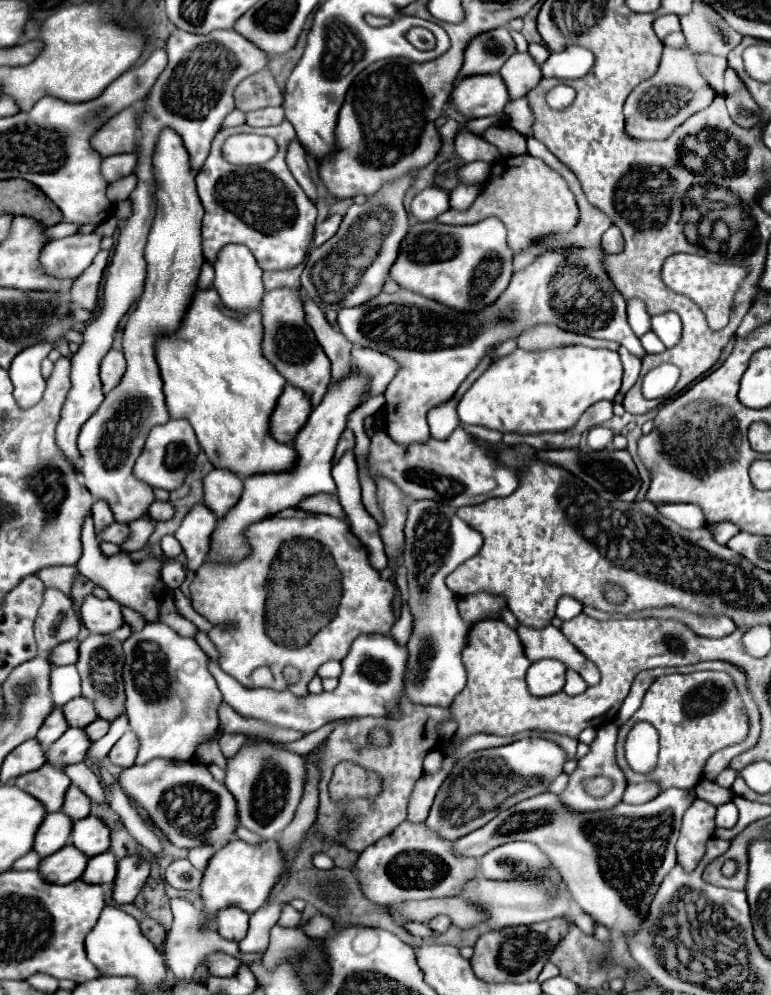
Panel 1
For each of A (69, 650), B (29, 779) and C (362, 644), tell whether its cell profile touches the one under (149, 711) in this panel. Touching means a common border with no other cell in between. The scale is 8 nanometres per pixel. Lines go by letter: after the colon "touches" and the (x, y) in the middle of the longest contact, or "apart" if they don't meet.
A: apart
B: apart
C: touches (215, 680)

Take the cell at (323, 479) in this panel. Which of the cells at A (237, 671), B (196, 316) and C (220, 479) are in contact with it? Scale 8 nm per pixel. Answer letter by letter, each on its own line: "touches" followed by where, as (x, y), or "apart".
A: touches (244, 537)
B: touches (279, 472)
C: touches (235, 503)

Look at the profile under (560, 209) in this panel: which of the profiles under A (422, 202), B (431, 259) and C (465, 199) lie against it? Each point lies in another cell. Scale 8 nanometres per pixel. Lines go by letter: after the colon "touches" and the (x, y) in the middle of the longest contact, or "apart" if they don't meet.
A: touches (442, 214)
B: touches (479, 221)
C: touches (470, 204)

